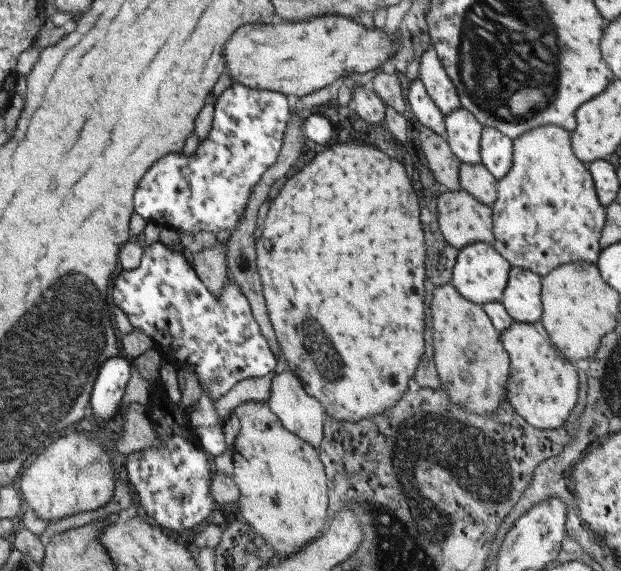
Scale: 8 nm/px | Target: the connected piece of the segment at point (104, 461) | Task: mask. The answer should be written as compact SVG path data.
M71 429L51 443L29 464L19 480L21 500L25 509L33 508L39 519L54 521L79 512L97 510L112 500L117 479L113 458L103 442L93 441L83 433Z

